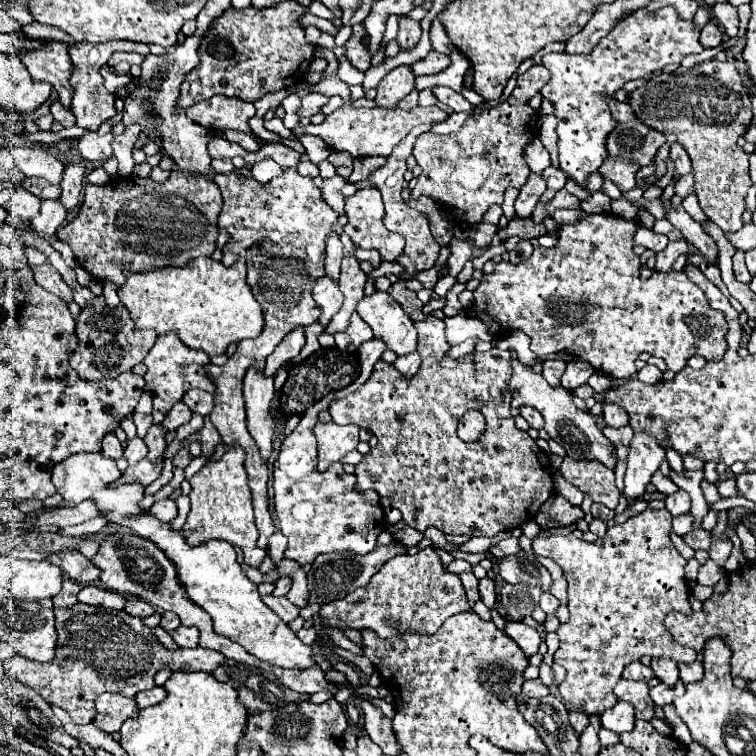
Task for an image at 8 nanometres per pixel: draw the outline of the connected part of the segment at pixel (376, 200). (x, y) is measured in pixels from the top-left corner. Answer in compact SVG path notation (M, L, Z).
M377 188L357 190L345 200L347 224L343 232L365 250L379 250L383 260L395 260L403 252L403 238L383 226L383 200Z

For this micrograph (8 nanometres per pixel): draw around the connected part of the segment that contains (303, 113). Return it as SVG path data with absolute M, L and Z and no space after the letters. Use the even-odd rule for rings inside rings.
M307 94L301 98L301 108L299 108L299 116L301 118L311 118L313 114L317 114L321 110L321 106L327 102L329 98L323 94Z

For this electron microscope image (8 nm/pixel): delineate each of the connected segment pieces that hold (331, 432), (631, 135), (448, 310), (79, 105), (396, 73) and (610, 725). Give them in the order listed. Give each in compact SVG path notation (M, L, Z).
M335 422L313 426L313 434L317 438L319 450L319 470L327 470L333 462L339 462L347 452L355 450L359 444L359 428L357 426L339 426Z
M609 100L609 104L617 120L617 126L611 132L611 138L607 138L609 156L631 158L647 166L655 158L655 152L665 144L665 136L645 126L641 120L637 120L629 104L623 104L617 100Z
M459 282L449 290L449 294L447 294L447 306L443 308L445 316L455 316L455 314L461 312L461 304L459 304L457 296L459 296L463 290L465 290L465 284L459 284Z
M113 40L109 44L75 44L73 48L69 48L69 58L73 64L73 74L71 74L71 88L73 92L73 100L71 100L71 112L77 118L77 126L95 132L107 118L115 116L115 106L113 100L115 96L107 92L107 88L103 86L103 78L99 74L99 68L103 64L107 64L107 60L111 58L113 52L137 52L147 56L149 54L149 46L145 44L135 44L135 42L127 42L127 40Z
M399 66L391 70L377 86L375 102L383 108L395 108L397 102L413 90L413 72L411 66Z
M617 702L613 708L607 708L601 714L603 728L613 730L617 734L631 732L635 728L635 708L629 702Z

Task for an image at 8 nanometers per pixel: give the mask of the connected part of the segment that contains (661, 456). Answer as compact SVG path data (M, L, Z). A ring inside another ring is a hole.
M637 432L629 444L629 464L625 474L625 496L629 506L645 492L653 472L665 460L665 448L647 432Z

